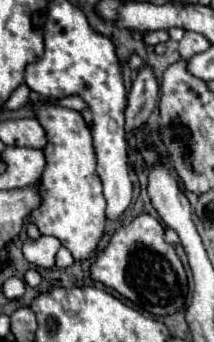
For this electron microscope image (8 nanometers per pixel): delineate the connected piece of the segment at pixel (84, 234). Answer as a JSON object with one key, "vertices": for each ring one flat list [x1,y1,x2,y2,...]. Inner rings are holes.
{"vertices":[[40,106,34,108,36,118,46,126,48,144,44,150,46,170,42,174,40,190,44,202,38,210,32,210,30,218,42,234,56,236,64,248,68,248,76,262,88,260,104,234,104,208,102,180,96,172,96,152,92,144,92,132,86,126,80,112,64,106]]}

